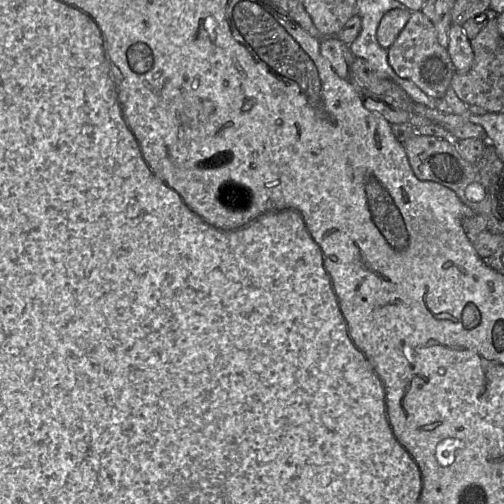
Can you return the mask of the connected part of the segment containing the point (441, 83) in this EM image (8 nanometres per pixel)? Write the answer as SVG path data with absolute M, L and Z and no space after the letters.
M422 11L411 12L410 18L398 35L395 42L387 49L388 63L401 78L413 82L426 95L434 99L442 99L450 88L451 80L457 72L449 56L447 47L443 47L437 40L437 33L433 23Z

